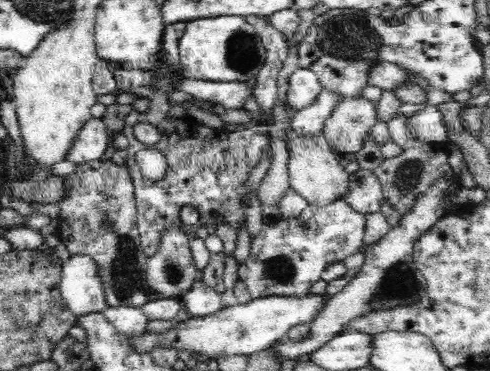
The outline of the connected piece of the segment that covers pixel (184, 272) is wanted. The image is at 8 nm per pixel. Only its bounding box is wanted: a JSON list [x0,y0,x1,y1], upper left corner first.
[144,226,196,298]

